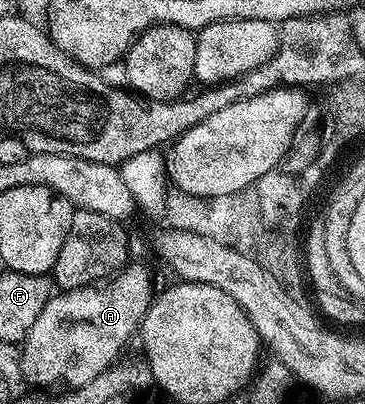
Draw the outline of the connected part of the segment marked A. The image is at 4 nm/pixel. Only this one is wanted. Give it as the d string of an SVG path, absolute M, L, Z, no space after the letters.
M131 263L121 272L109 277L105 282L89 288L77 288L71 292L59 291L51 295L50 300L40 310L32 330L28 330L26 339L20 345L22 361L18 368L30 384L66 384L70 388L79 388L92 378L96 378L108 369L123 355L122 347L130 340L130 335L142 327L142 319L150 309L150 302L156 295L156 287L150 281L150 272L142 264Z

